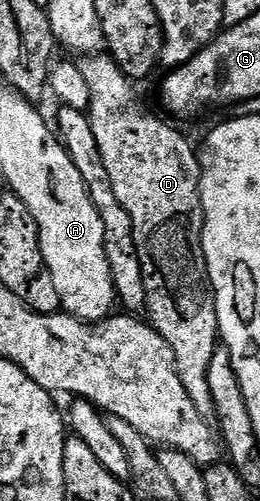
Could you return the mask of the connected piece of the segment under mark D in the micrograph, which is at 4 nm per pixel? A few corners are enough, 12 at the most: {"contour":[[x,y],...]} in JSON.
{"contour":[[106,53],[78,62],[145,310],[215,353],[197,148]]}

